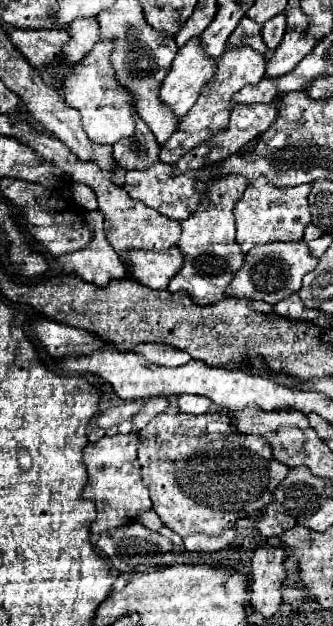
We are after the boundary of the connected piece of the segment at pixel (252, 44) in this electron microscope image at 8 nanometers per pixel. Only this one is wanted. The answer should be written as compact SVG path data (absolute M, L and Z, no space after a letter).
M243 18L239 22L239 26L229 36L229 44L231 44L231 48L249 46L255 52L267 56L267 46L265 46L265 42L261 38L261 26L257 22L251 22L251 18Z

